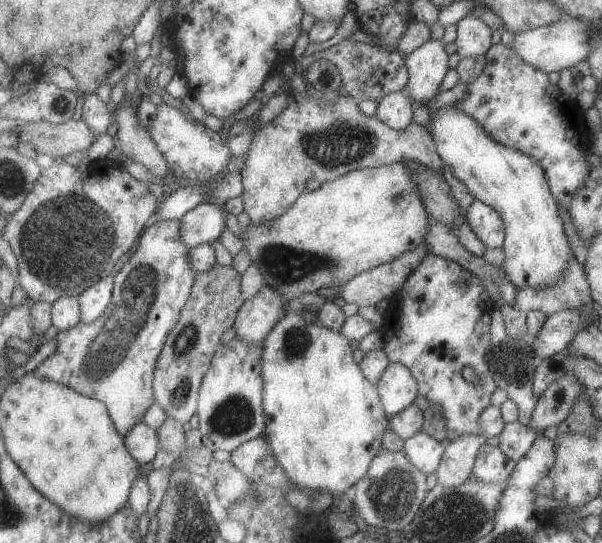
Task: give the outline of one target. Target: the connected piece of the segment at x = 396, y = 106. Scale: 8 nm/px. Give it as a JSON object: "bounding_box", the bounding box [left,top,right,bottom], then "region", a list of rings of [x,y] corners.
{"bounding_box":[375,90,414,130],"region":[[[405,90],[386,93],[377,103],[375,119],[391,129],[402,130],[412,122],[414,104]]]}

